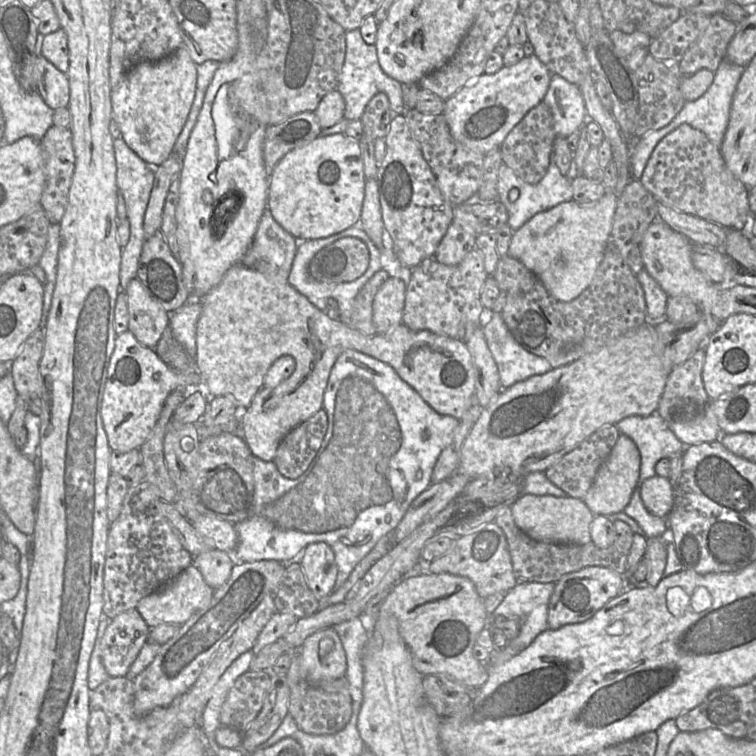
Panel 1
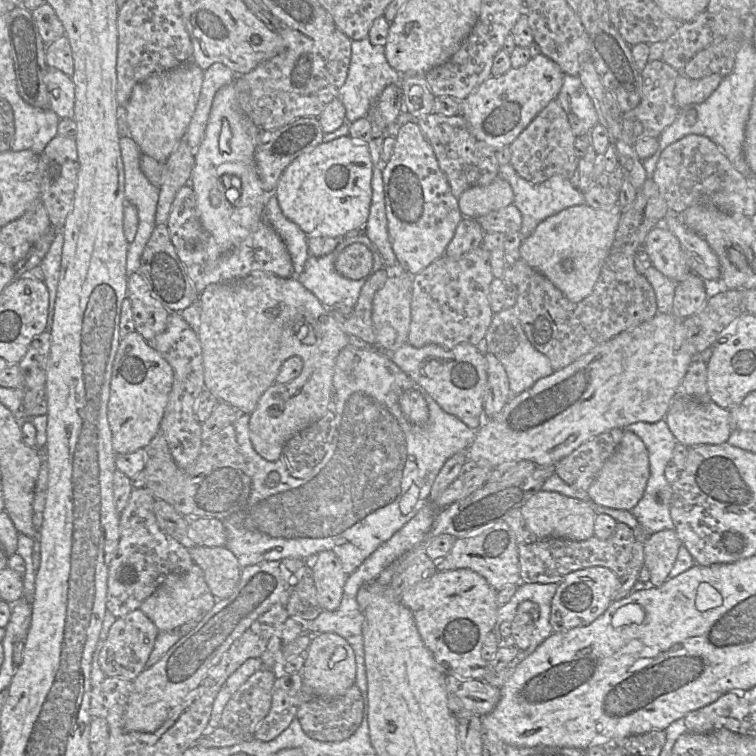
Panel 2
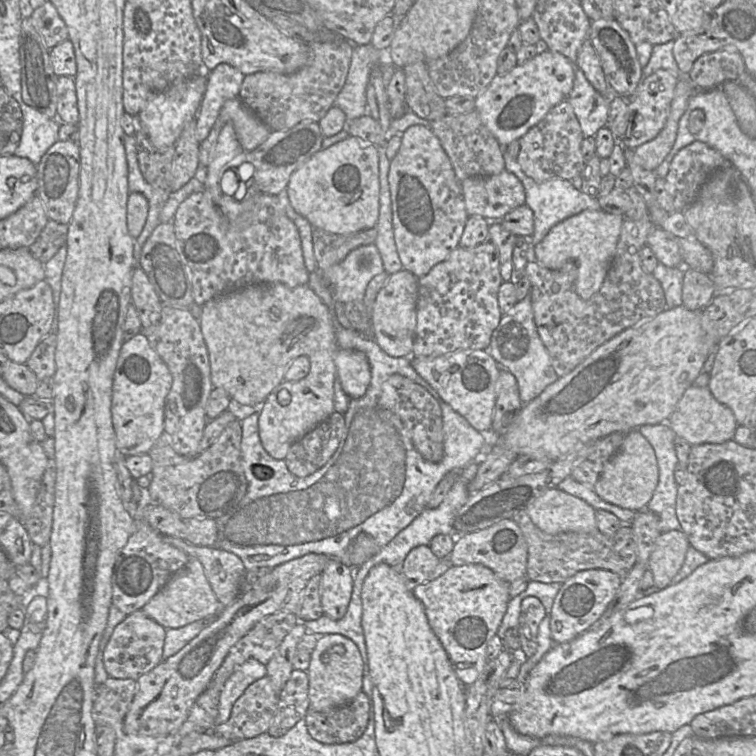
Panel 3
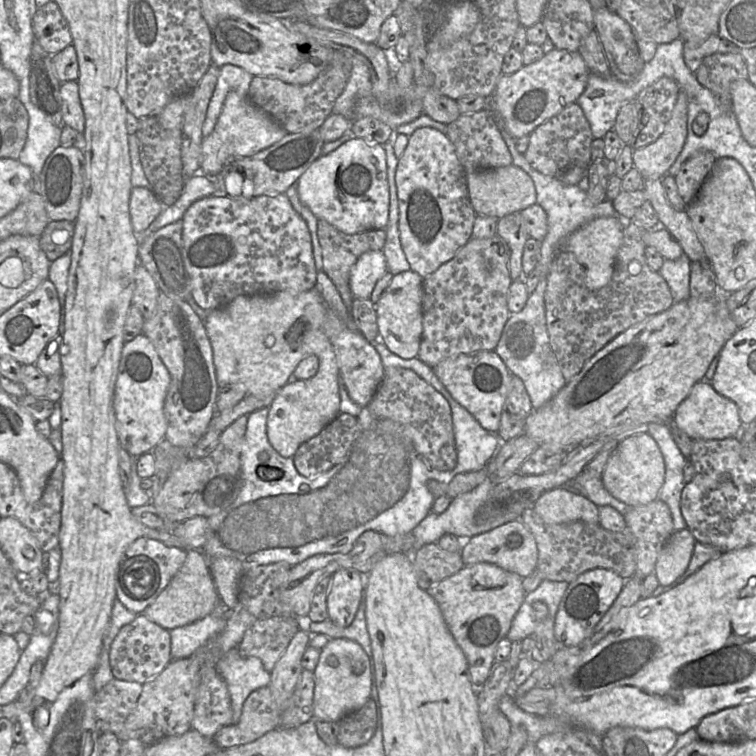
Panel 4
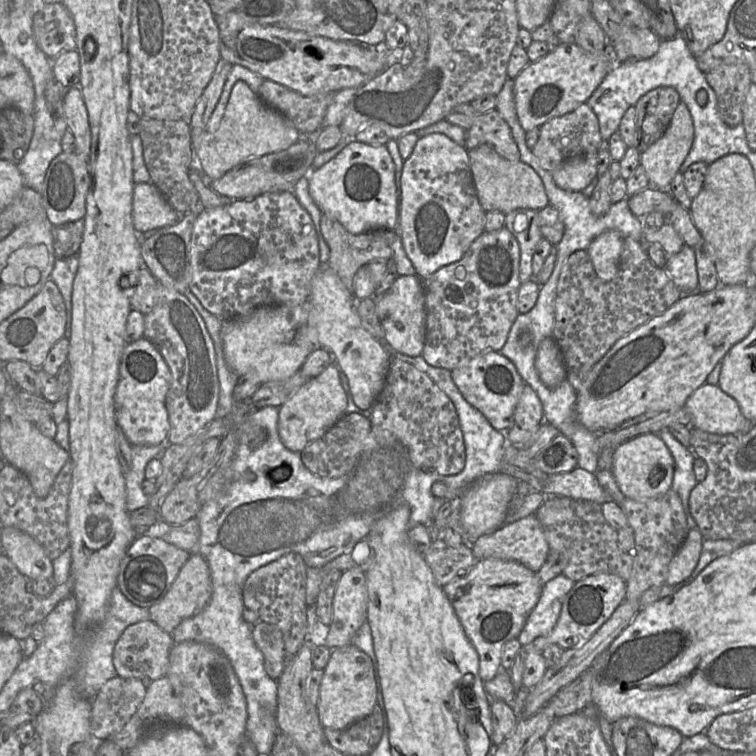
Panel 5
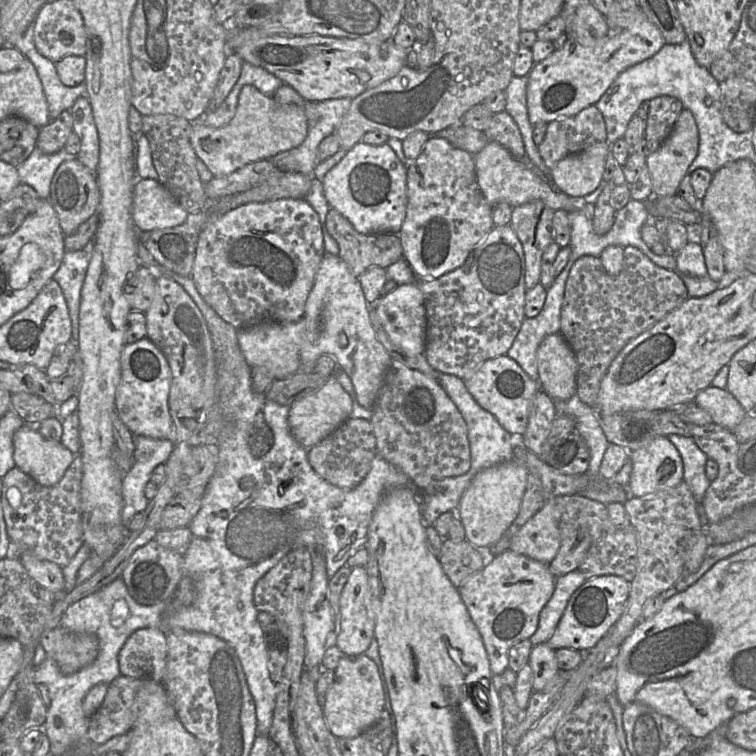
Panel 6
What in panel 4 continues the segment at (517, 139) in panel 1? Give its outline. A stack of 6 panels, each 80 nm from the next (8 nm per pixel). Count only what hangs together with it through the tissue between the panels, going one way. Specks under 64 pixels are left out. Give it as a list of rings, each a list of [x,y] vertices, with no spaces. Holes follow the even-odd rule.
[[[571,103],[529,134],[529,144],[523,155],[533,169],[555,177],[570,166],[588,167],[592,161],[593,139],[589,121],[582,108],[577,103]]]

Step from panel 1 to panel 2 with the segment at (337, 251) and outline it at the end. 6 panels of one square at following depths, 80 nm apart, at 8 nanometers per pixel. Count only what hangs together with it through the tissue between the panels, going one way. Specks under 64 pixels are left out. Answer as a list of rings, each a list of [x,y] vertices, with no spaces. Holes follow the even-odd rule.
[[[352,243],[338,254],[334,266],[343,277],[358,280],[372,268],[372,254],[365,245]]]

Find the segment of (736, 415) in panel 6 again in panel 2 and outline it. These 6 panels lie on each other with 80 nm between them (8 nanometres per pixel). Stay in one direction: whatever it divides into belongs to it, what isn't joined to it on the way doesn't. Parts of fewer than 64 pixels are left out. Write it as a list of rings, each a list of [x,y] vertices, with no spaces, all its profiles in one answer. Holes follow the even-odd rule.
[[[676,396],[665,416],[670,431],[676,440],[691,448],[703,444],[722,444],[732,432],[730,411],[706,398]]]

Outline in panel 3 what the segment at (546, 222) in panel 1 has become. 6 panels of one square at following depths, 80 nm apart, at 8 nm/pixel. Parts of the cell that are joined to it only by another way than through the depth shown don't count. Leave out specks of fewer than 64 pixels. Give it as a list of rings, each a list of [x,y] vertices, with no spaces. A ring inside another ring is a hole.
[[[584,210],[552,227],[543,240],[534,246],[535,261],[550,270],[559,270],[568,262],[573,262],[578,268],[575,290],[583,300],[590,299],[601,288],[603,281],[615,255],[621,233],[624,215],[610,214],[603,210]]]

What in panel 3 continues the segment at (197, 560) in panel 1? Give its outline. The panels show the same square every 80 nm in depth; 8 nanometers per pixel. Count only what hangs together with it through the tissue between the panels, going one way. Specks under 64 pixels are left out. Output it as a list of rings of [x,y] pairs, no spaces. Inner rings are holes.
[[[163,535],[163,538],[167,543],[202,563],[205,575],[221,606],[228,606],[237,598],[246,572],[243,562],[237,555],[215,545],[191,545],[185,539],[169,535]]]

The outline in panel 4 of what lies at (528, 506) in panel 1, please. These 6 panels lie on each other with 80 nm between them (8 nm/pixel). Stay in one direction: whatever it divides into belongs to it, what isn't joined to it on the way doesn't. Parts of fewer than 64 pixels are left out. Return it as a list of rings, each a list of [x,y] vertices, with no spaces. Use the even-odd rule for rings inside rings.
[[[558,487],[541,494],[531,508],[548,524],[574,521],[599,524],[598,507],[570,487]]]

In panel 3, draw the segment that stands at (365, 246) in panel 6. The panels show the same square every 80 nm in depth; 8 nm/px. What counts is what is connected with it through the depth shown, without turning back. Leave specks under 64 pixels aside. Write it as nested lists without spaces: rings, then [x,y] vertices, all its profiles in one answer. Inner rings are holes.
[[[313,228],[313,253],[320,271],[343,261],[354,249],[374,244],[377,230],[365,229],[351,234],[334,234],[319,228]]]

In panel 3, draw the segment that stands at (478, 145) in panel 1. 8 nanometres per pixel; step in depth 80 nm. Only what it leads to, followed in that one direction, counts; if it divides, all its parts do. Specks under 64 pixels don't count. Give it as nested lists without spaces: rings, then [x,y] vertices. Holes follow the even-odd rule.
[[[541,52],[506,74],[497,74],[475,97],[474,110],[497,141],[506,147],[540,122],[551,108],[567,99],[573,88],[576,68],[574,63],[559,52]]]

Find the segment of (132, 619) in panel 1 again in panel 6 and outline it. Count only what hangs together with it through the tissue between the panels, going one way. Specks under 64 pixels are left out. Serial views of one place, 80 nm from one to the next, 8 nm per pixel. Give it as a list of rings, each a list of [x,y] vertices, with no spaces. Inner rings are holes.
[[[141,628],[132,633],[119,652],[121,674],[163,682],[168,660],[167,634],[157,628]]]

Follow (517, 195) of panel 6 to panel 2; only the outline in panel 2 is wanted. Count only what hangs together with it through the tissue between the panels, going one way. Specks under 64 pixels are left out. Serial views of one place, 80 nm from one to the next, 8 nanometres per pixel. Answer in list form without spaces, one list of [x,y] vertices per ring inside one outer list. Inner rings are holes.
[[[497,176],[486,186],[475,186],[465,190],[458,198],[459,209],[464,218],[476,219],[514,202],[510,183]]]

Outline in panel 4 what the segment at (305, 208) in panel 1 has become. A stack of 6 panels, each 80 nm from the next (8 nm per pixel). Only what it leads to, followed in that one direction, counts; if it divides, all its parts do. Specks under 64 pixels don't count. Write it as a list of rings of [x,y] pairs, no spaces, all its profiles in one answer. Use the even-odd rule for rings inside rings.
[[[353,137],[329,154],[317,158],[297,180],[297,192],[302,204],[307,206],[317,219],[323,219],[346,234],[355,234],[368,229],[382,229],[389,217],[389,185],[387,158],[384,146],[367,143]]]

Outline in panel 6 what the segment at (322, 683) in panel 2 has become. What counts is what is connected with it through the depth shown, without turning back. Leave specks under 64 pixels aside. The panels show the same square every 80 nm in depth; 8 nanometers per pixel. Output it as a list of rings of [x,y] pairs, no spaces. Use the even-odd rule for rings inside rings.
[[[365,654],[343,656],[334,669],[334,681],[322,699],[323,715],[336,738],[353,738],[371,727],[384,710],[383,683],[375,662]]]

